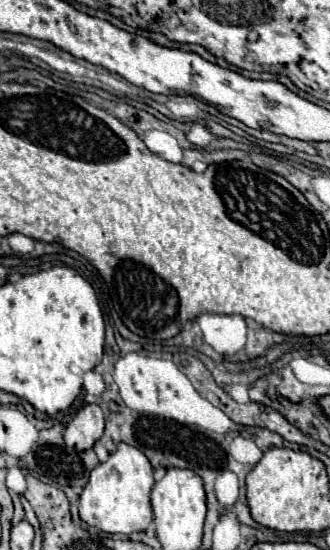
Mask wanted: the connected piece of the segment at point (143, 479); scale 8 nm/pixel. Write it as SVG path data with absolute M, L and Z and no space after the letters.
M118 444L118 450L110 454L106 462L96 466L90 474L88 484L84 486L84 492L80 494L80 518L92 528L98 528L106 534L132 534L132 532L142 532L150 526L154 520L152 506L150 506L150 490L154 486L154 468L150 460L134 446L128 444Z

